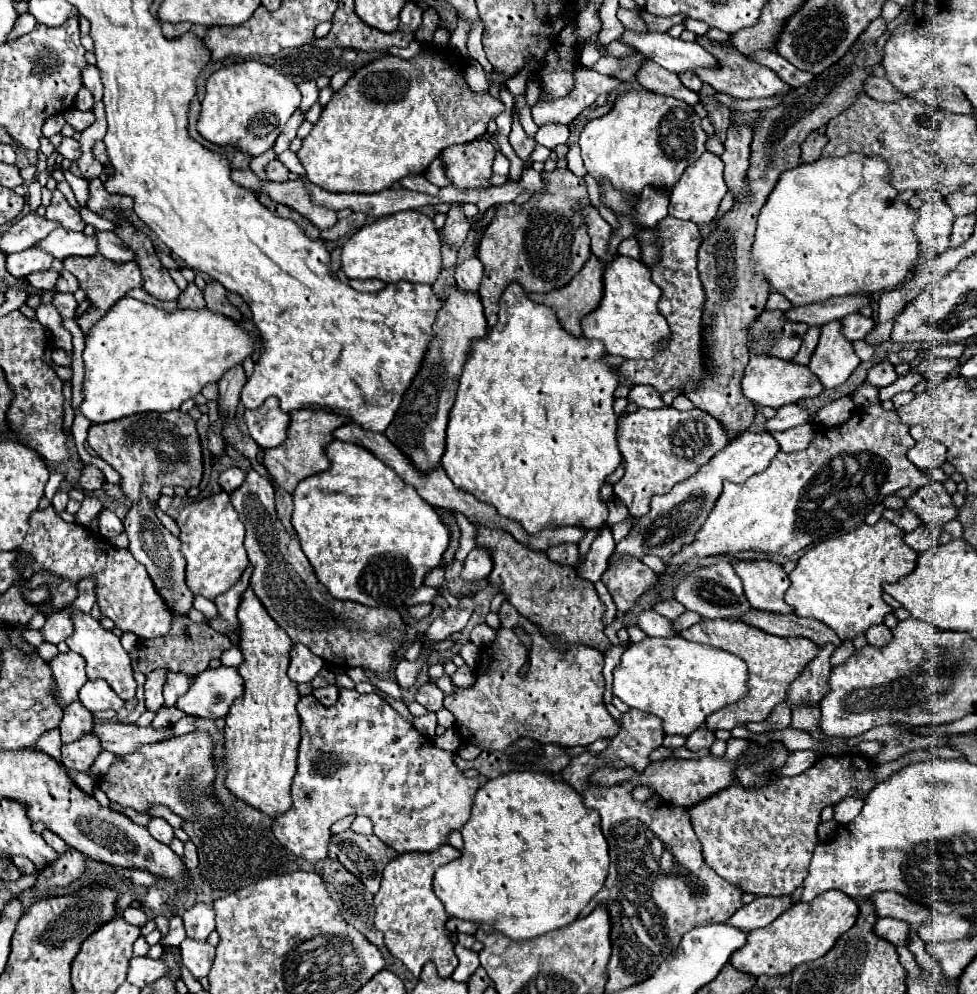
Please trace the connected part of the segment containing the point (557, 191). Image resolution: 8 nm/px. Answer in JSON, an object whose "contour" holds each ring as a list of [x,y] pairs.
{"contour":[[[555,169],[553,173],[543,171],[543,179],[547,179],[545,195],[535,195],[523,205],[497,205],[497,215],[479,243],[477,255],[485,265],[479,297],[489,329],[497,323],[497,305],[507,285],[519,283],[525,291],[549,293],[565,287],[591,257],[585,221],[575,211],[577,201],[589,201],[583,179],[569,169]]]}

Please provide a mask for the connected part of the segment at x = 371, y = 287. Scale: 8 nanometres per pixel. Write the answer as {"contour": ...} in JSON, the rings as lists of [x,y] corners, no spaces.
{"contour":[[[355,279],[355,281],[349,281],[349,285],[357,291],[381,291],[385,287],[385,283],[379,281],[379,279],[367,279],[367,281],[357,281]]]}

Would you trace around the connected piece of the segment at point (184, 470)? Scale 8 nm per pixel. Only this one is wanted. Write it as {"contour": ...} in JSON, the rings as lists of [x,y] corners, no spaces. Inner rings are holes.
{"contour":[[[179,409],[167,413],[139,413],[107,425],[91,425],[87,443],[121,475],[119,487],[131,501],[131,509],[123,521],[129,537],[129,551],[145,565],[167,607],[175,615],[187,615],[193,607],[193,593],[185,585],[185,557],[179,553],[179,539],[157,519],[155,503],[161,497],[161,489],[167,485],[185,485],[189,489],[197,487],[201,481],[203,461],[195,421]]]}

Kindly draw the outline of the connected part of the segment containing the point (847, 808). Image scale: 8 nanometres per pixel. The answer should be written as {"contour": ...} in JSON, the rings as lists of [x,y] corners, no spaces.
{"contour":[[[853,797],[843,799],[839,805],[835,805],[835,821],[851,823],[855,815],[861,813],[861,807],[863,807],[863,799],[853,799]]]}

